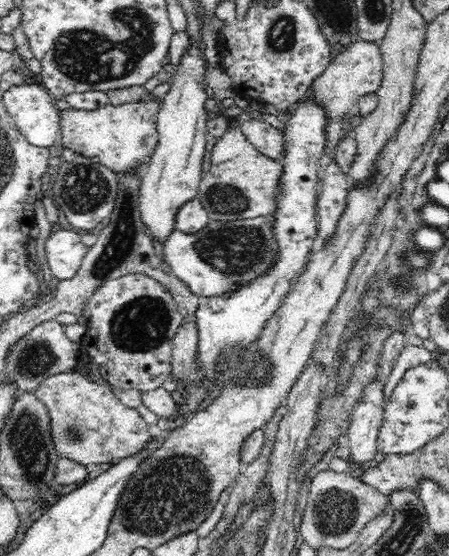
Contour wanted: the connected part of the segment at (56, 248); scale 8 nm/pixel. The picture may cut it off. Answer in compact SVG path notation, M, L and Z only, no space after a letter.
M56 228L45 241L44 250L52 276L66 281L76 275L87 247L77 232Z

